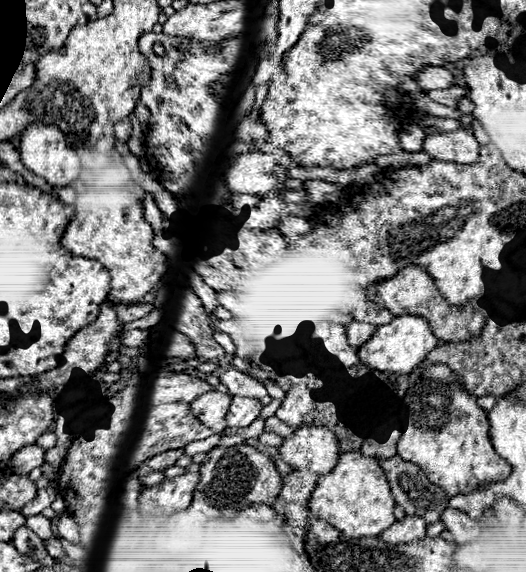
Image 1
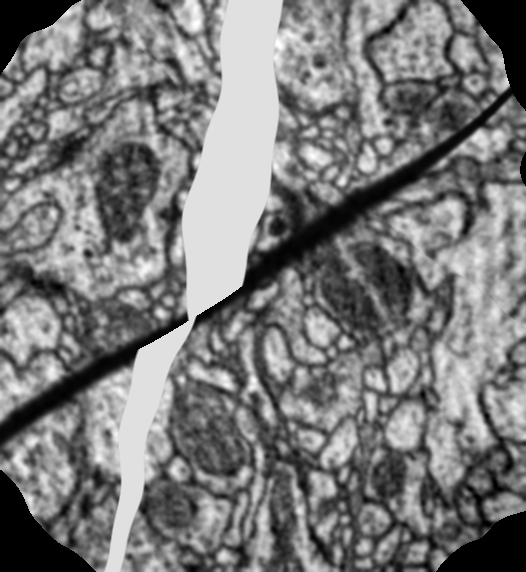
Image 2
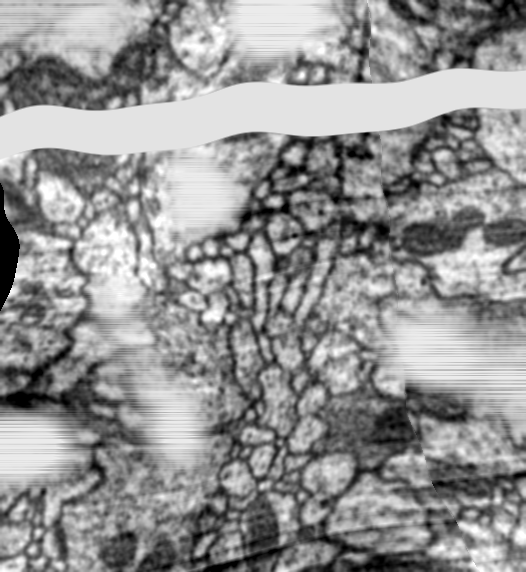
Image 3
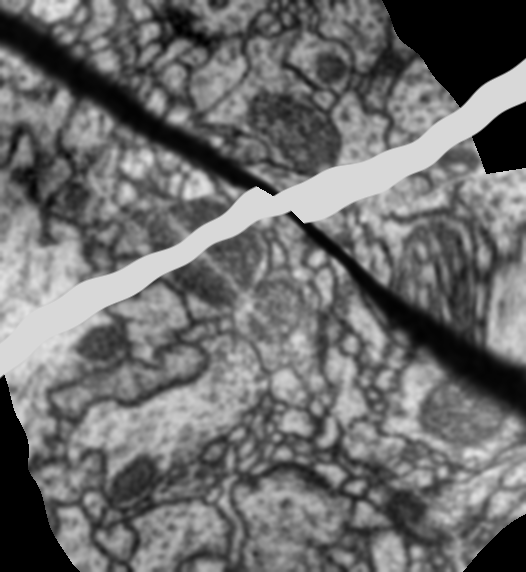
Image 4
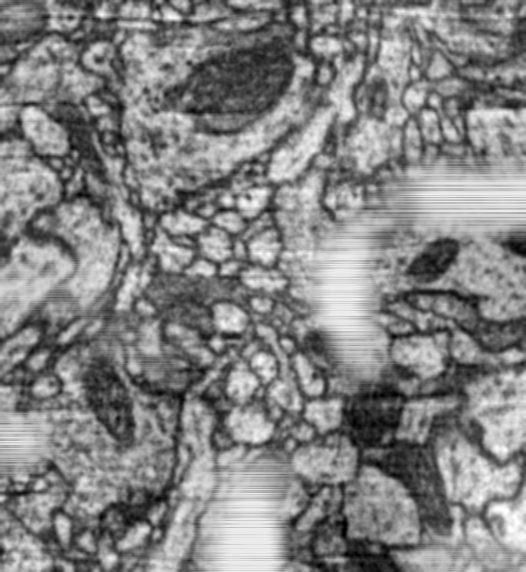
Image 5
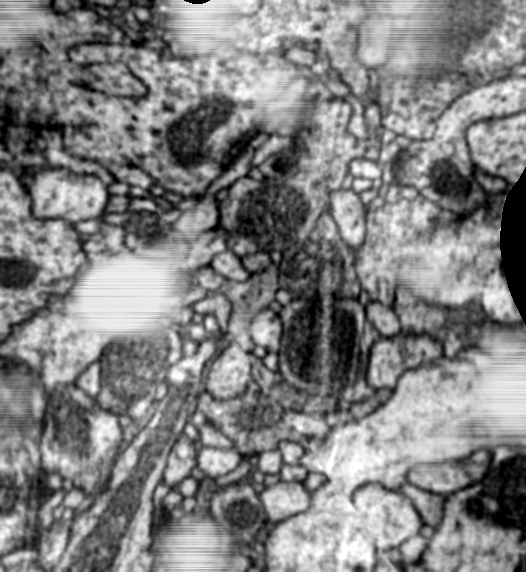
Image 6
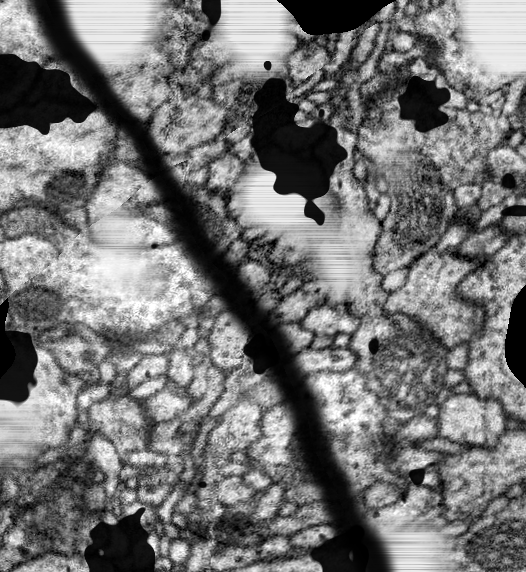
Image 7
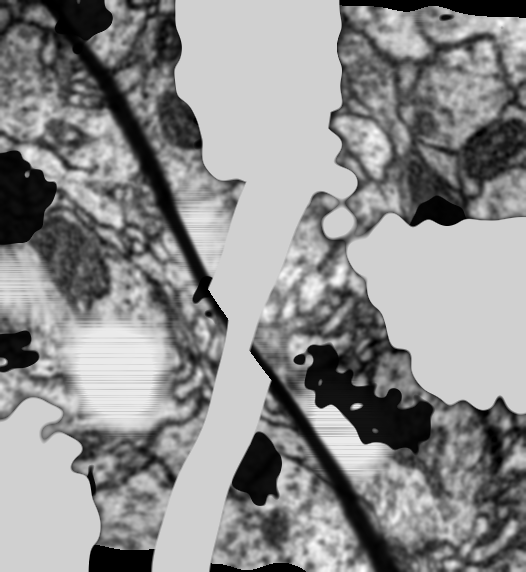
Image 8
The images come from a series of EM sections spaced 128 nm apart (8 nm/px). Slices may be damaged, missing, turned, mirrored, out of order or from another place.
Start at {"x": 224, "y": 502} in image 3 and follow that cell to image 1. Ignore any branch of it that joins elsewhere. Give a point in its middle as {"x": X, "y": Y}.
{"x": 163, "y": 461}

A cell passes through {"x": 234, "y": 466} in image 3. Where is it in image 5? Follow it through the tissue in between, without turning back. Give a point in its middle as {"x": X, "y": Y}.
{"x": 242, "y": 384}

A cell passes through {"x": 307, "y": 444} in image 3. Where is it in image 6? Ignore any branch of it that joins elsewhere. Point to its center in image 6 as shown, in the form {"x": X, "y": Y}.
{"x": 310, "y": 426}

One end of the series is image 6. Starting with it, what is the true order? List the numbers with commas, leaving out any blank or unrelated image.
6, 2, 4, 7, 5, 8, 1, 3

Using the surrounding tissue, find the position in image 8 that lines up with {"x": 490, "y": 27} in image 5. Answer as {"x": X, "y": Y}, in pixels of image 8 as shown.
{"x": 20, "y": 10}

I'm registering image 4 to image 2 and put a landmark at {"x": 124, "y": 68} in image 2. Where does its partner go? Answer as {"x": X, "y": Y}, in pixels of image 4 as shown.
{"x": 476, "y": 495}

